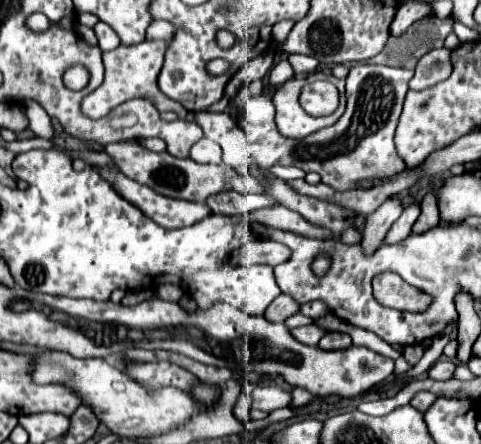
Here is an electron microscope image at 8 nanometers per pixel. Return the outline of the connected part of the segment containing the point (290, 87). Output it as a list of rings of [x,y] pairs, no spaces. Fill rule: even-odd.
[[[313,72],[309,78],[305,80],[297,80],[291,78],[289,82],[285,82],[283,86],[277,88],[275,96],[273,96],[273,104],[275,104],[275,124],[279,134],[283,134],[285,138],[305,138],[321,128],[331,126],[335,120],[339,120],[339,116],[345,110],[345,80],[337,80],[335,76],[325,76],[323,72]],[[313,80],[329,80],[339,88],[339,110],[335,110],[331,116],[323,116],[323,118],[315,118],[309,116],[305,110],[301,110],[299,106],[299,92],[305,86],[305,82],[313,82]]]

